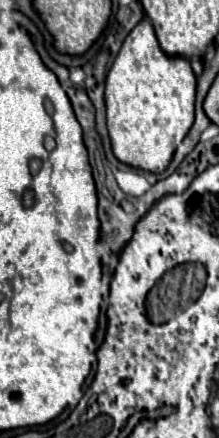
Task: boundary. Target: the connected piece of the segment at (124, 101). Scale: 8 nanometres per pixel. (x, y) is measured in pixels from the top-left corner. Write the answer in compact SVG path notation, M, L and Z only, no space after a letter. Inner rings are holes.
M150 20L138 22L126 36L106 76L104 98L114 156L128 166L162 172L194 122L194 96L196 78L190 60L166 54L158 44Z

